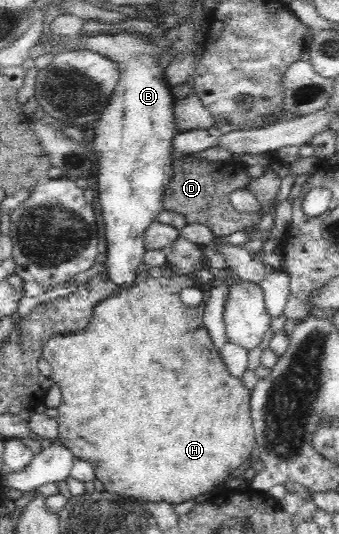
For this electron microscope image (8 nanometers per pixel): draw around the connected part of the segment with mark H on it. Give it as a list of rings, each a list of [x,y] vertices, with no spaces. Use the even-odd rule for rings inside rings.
[[[187,275],[171,277],[141,277],[132,285],[120,287],[110,298],[100,302],[94,309],[89,324],[82,331],[74,334],[66,333],[50,338],[44,345],[41,358],[52,366],[51,378],[61,390],[61,402],[58,410],[58,442],[64,444],[72,455],[78,459],[90,462],[95,469],[95,477],[102,481],[108,493],[120,494],[129,498],[146,502],[184,503],[197,495],[214,493],[218,486],[223,485],[228,475],[250,458],[255,445],[255,429],[252,425],[250,390],[244,382],[227,370],[222,356],[209,336],[203,322],[203,313],[209,298],[209,290],[203,286],[203,299],[191,307],[182,302],[180,293],[186,287],[200,287]],[[138,395],[144,395],[138,399]]]

